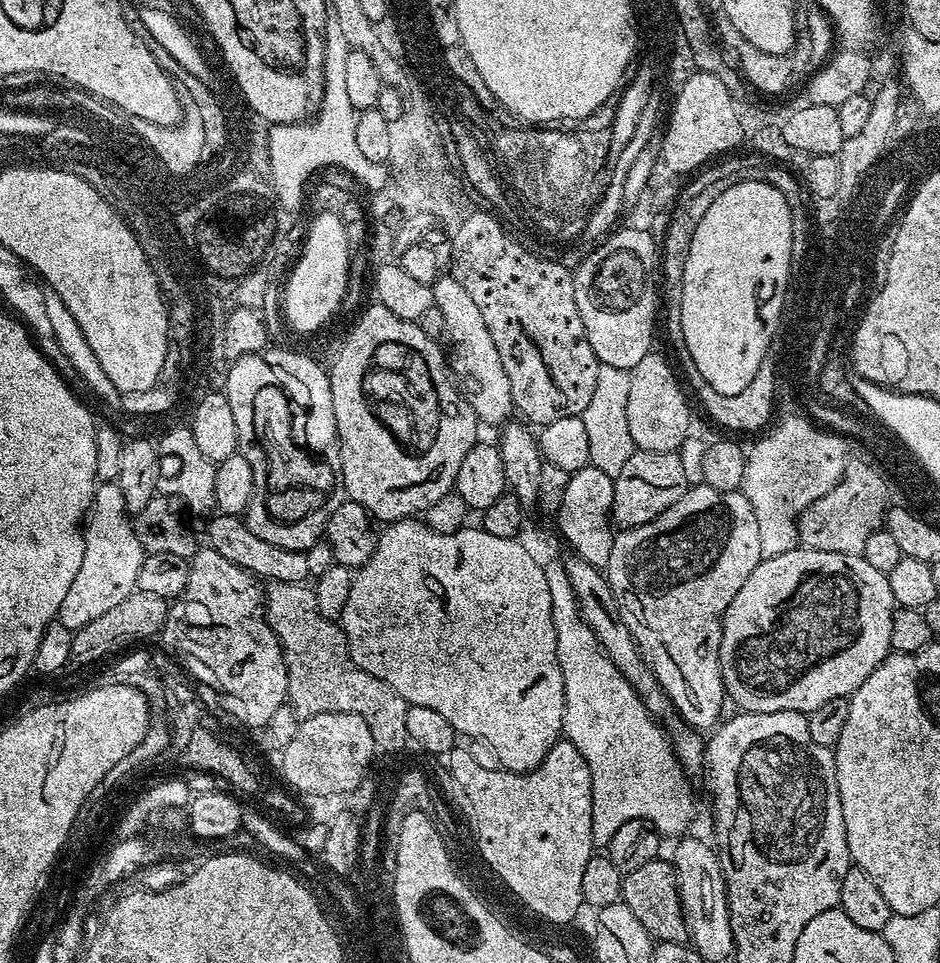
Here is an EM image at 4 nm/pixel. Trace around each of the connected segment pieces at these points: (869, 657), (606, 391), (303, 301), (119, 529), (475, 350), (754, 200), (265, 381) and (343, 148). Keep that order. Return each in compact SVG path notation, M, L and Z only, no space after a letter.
M797 546L786 554L761 559L754 574L750 574L750 578L746 578L742 590L738 590L738 594L734 594L734 602L730 602L723 618L720 669L727 699L731 703L733 700L738 706L737 709L745 712L803 712L807 714L818 710L818 706L830 702L830 698L851 697L852 693L858 690L858 686L862 686L862 682L866 682L866 678L870 678L870 674L874 674L876 667L893 651L892 613L896 611L897 607L894 594L890 594L890 582L887 575L874 570L874 566L870 566L870 562L866 562L863 555L851 556L850 554L838 554L837 552Z
M601 364L598 370L598 386L594 386L590 406L586 406L583 414L586 435L590 437L589 465L613 478L618 474L618 470L622 470L622 466L626 466L626 458L630 458L634 451L630 426L626 422L626 402L630 402L631 377L632 373L627 368Z
M317 212L311 217L304 233L304 241L298 255L286 276L286 283L282 288L282 312L287 323L300 332L316 332L344 303L344 293L348 290L348 259L350 253L346 242L346 230L342 230L342 222L335 212Z
M115 482L97 483L82 531L82 566L62 601L58 617L59 624L73 630L86 626L86 622L94 622L94 618L106 614L106 610L118 606L122 598L137 591L138 570L142 570L146 555L144 547L138 542L133 517L126 510L126 502L122 502L122 490Z
M442 274L436 279L435 284L432 285L432 302L435 307L438 307L442 310L442 318L446 322L446 326L444 327L447 339L452 339L454 343L456 343L456 356L460 359L460 364L464 367L464 384L462 380L462 388L465 393L470 397L470 403L472 405L472 409L476 412L476 419L479 421L481 425L484 424L496 424L495 426L500 426L505 423L509 419L508 415L513 415L514 405L512 403L512 395L510 394L510 378L506 378L506 370L502 370L502 357L498 354L498 349L494 346L494 338L490 338L490 330L486 330L486 321L483 320L481 312L478 311L478 305L474 303L474 301L470 298L470 294L466 294L466 289L463 288L462 282L458 282L451 276L451 274Z
M764 181L738 182L737 185L730 186L725 193L718 194L718 198L715 198L709 210L703 215L698 228L694 230L693 241L690 242L689 254L684 267L684 277L682 278L682 302L680 303L682 334L686 342L686 350L690 350L690 358L694 358L694 366L698 366L698 374L702 374L702 378L706 378L708 385L718 394L726 394L727 396L742 394L742 390L746 390L746 386L750 386L750 382L754 382L754 374L758 374L758 370L762 366L763 355L767 351L756 342L756 300L764 300L764 298L756 298L756 292L771 292L773 296L776 295L779 280L782 278L786 266L794 259L793 235L792 215L786 198L778 189Z
M269 346L262 352L254 354L246 354L238 357L237 360L231 361L232 369L228 372L228 388L226 387L226 395L230 402L230 410L234 410L234 426L238 426L238 449L239 455L246 458L246 462L250 462L250 470L254 470L254 490L256 493L252 495L252 501L248 503L246 513L246 523L250 526L250 530L254 530L254 534L258 534L258 538L263 538L266 542L274 542L274 546L282 546L286 550L298 550L299 552L307 552L310 546L314 546L316 540L321 539L325 535L328 527L328 519L330 514L334 514L334 510L346 498L344 491L344 480L342 474L342 458L340 457L340 440L336 437L336 423L334 422L334 406L318 406L318 398L314 396L312 388L326 388L328 380L328 372L316 360L311 360L308 356L303 356L300 352L291 352L288 348L280 348L284 346Z
M335 22L329 23L324 29L324 97L320 99L318 111L311 118L299 124L273 124L269 127L268 135L272 149L272 168L276 168L276 188L280 188L280 196L306 196L306 186L310 178L331 164L337 164L345 168L352 176L357 176L364 188L371 190L383 180L380 168L375 168L374 162L370 162L358 151L358 137L354 134L358 110L350 106L350 98L346 91L346 58L350 51L346 38L342 36L342 30Z

